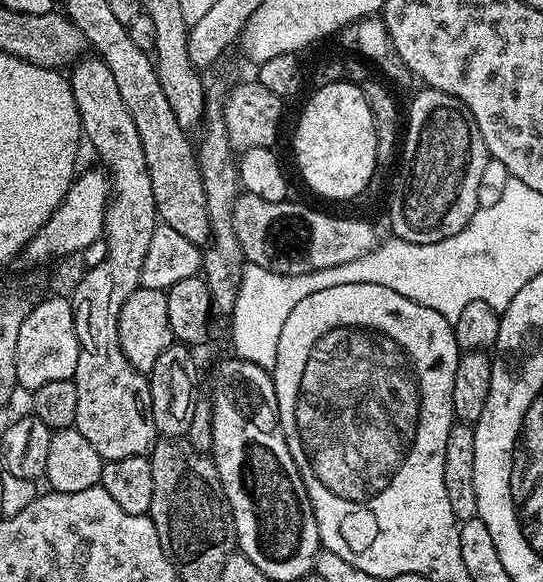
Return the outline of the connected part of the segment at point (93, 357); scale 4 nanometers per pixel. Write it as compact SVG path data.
M81 57L71 64L70 82L76 108L80 114L83 138L87 146L89 143L105 163L103 166L110 176L110 194L102 236L106 243L106 255L98 265L86 271L70 295L72 310L76 313L76 336L80 342L78 369L74 376L78 389L78 413L74 426L82 433L82 437L86 437L86 441L90 441L90 445L94 445L94 449L98 449L100 458L107 461L148 455L158 442L152 398L145 372L134 369L134 365L130 365L118 341L120 310L122 305L126 305L126 297L130 297L130 293L134 293L140 286L142 261L146 261L146 252L150 249L150 237L154 237L154 229L158 226L158 216L154 205L154 189L150 189L146 153L142 153L142 141L138 137L138 129L134 129L134 117L130 117L130 109L126 109L126 101L122 101L122 96L118 93L118 84L115 83L110 69L106 69L106 65L100 58L88 58Z

